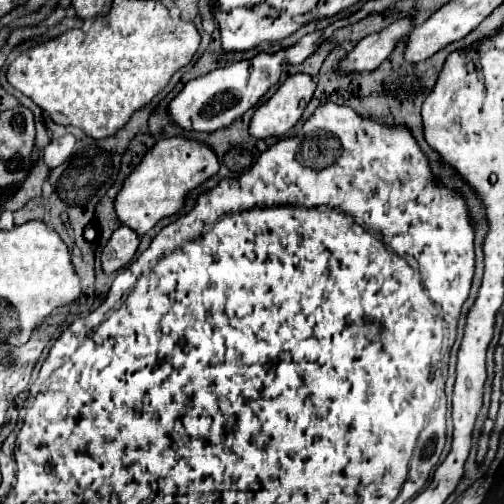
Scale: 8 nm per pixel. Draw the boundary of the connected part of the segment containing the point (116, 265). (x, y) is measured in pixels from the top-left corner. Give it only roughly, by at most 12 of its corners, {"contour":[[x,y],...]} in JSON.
{"contour":[[120,226],[102,250],[104,272],[134,258],[140,234]]}

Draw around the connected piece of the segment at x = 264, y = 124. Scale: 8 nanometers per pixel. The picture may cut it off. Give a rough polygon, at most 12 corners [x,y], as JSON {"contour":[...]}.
{"contour":[[290,76],[254,112],[254,138],[284,136],[300,120],[316,82]]}

